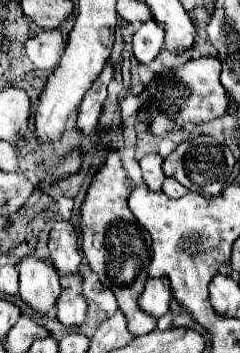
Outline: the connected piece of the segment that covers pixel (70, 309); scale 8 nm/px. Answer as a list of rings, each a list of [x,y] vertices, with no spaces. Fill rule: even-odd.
[[[82,275],[60,277],[62,295],[56,303],[56,317],[64,327],[80,327],[86,319],[86,299],[82,295]]]

